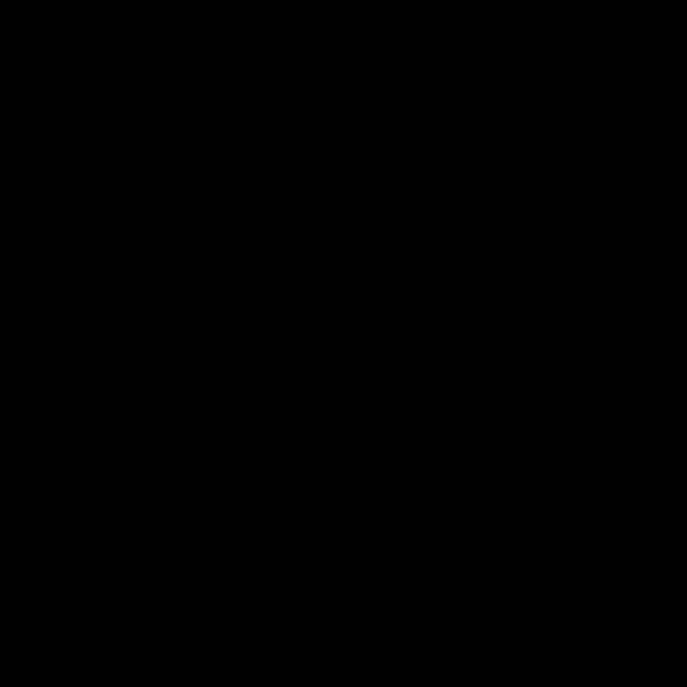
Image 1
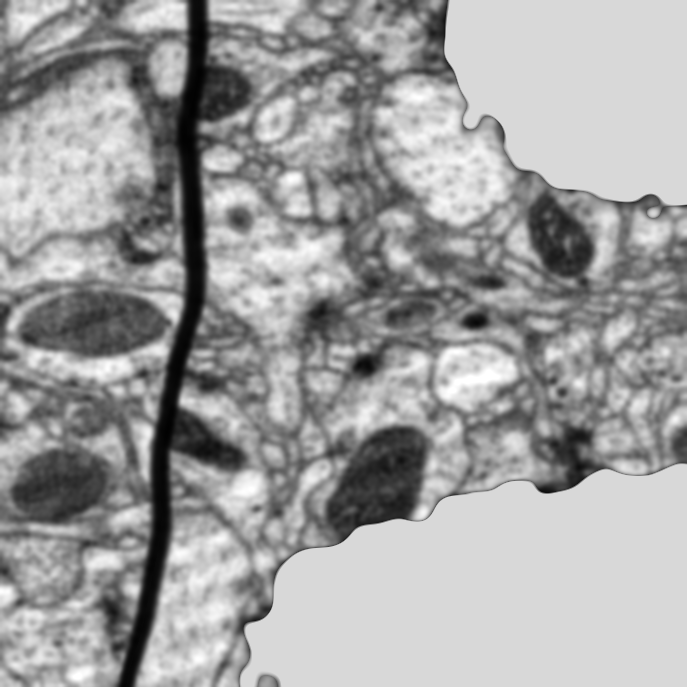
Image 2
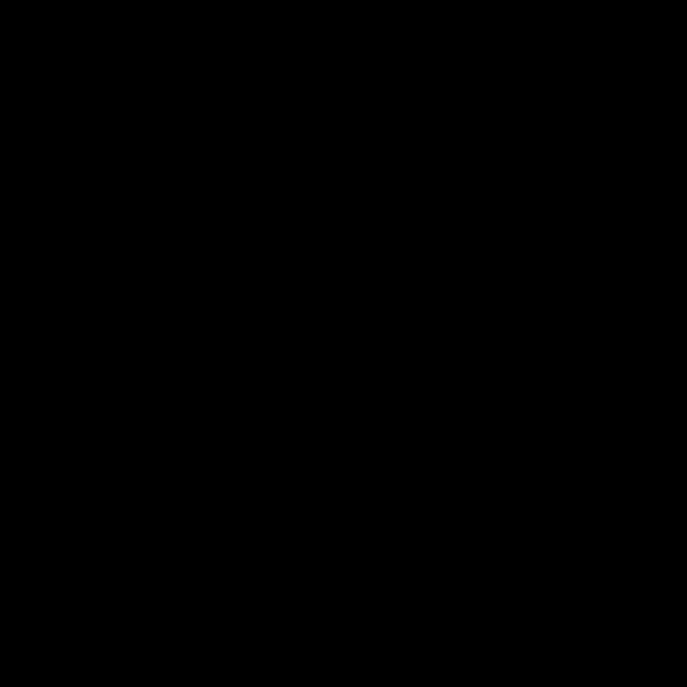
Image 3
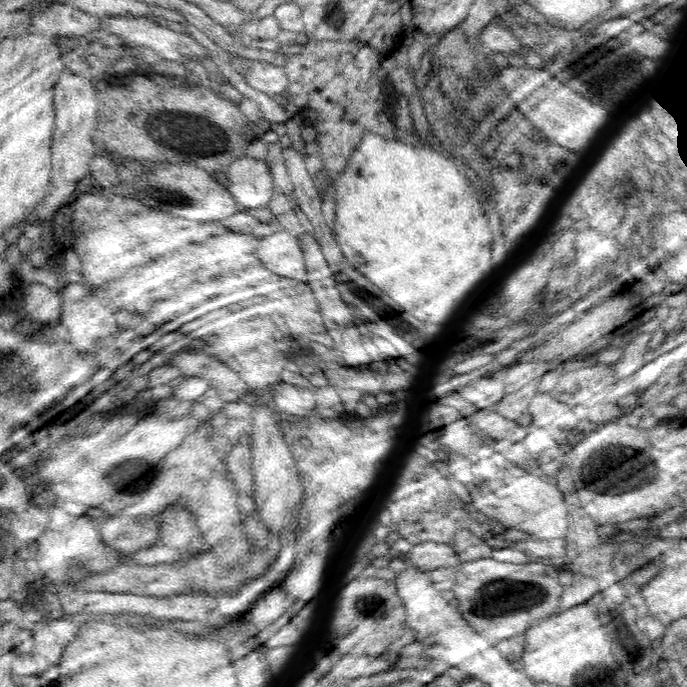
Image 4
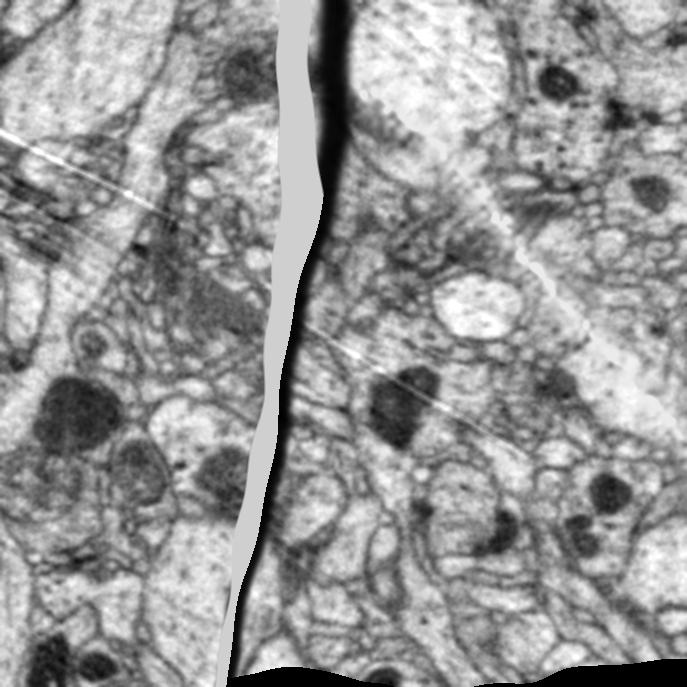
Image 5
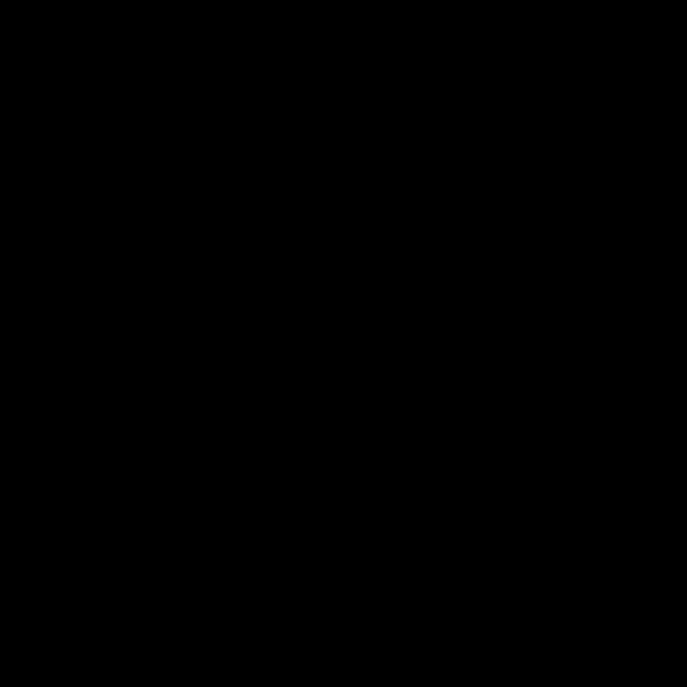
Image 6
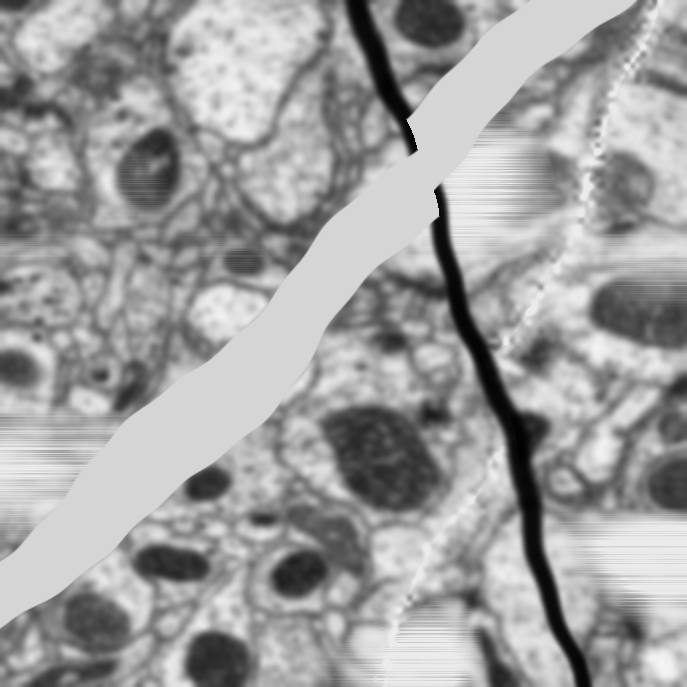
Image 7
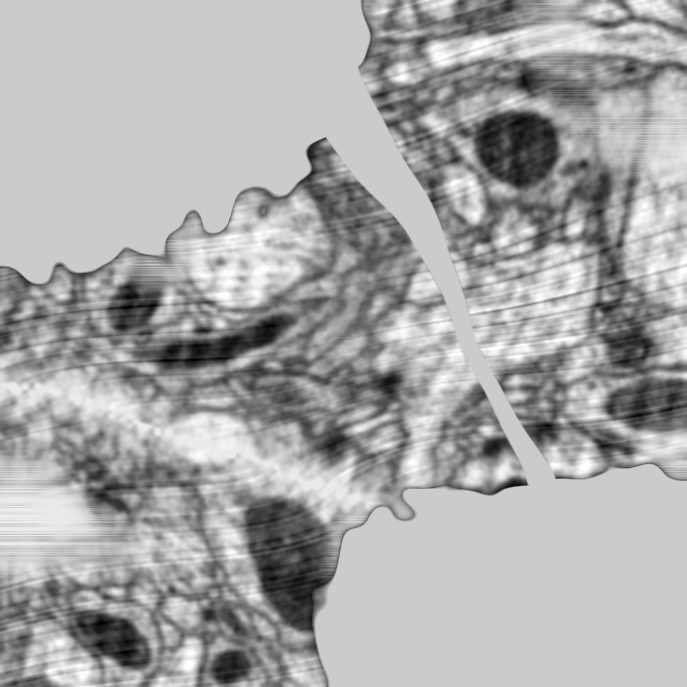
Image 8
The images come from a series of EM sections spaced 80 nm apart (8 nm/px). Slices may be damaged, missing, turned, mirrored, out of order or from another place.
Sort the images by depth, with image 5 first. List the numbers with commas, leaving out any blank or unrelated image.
5, 4, 8, 2, 7

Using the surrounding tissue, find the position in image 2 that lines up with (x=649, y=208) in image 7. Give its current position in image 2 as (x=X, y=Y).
(x=105, y=230)

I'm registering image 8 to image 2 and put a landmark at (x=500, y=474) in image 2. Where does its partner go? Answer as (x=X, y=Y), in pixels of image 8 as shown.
(x=174, y=530)

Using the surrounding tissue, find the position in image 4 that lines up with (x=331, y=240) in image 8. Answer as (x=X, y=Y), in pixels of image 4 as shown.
(x=340, y=224)

